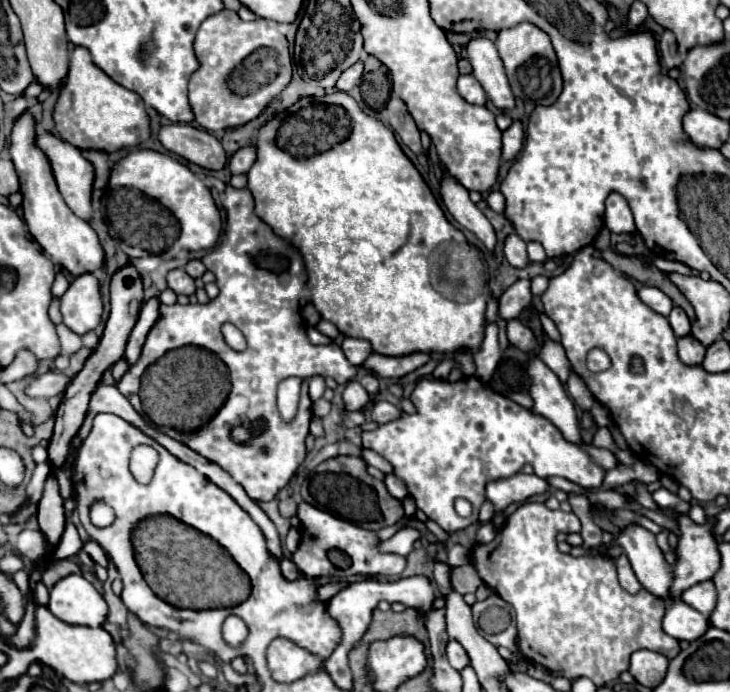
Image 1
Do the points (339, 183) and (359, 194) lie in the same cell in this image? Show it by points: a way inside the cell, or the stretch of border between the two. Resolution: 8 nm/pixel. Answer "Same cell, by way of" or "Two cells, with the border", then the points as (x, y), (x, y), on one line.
Same cell, by way of (351, 195)

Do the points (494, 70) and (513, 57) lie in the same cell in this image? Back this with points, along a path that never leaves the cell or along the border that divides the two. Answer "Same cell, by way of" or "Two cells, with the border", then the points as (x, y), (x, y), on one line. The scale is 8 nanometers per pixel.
Two cells, with the border (495, 43), (499, 56), (502, 58), (510, 87), (512, 88), (513, 94), (516, 98)

